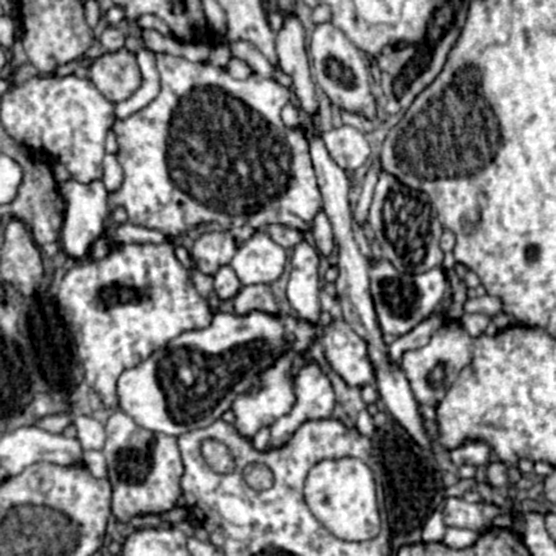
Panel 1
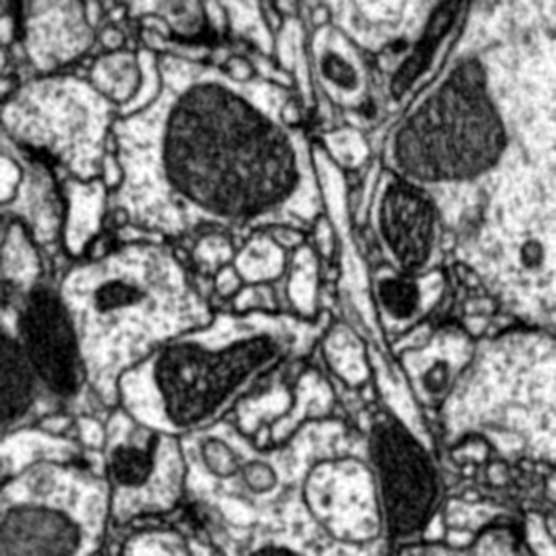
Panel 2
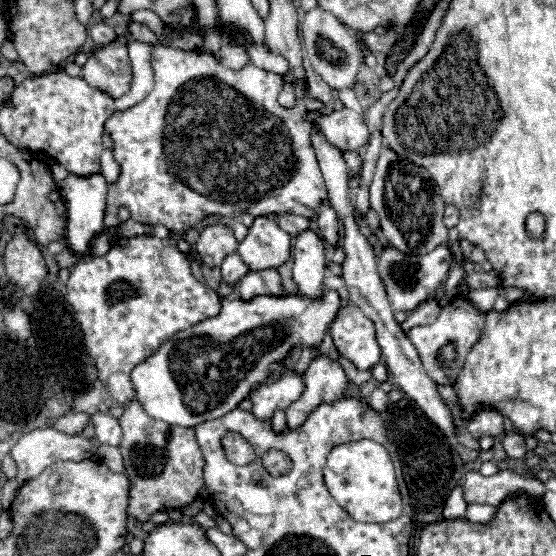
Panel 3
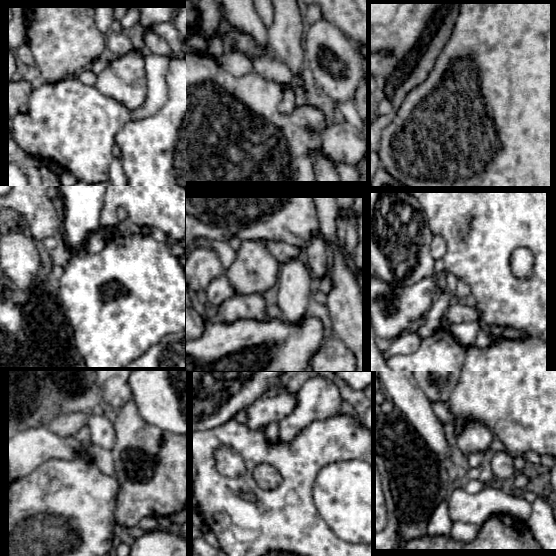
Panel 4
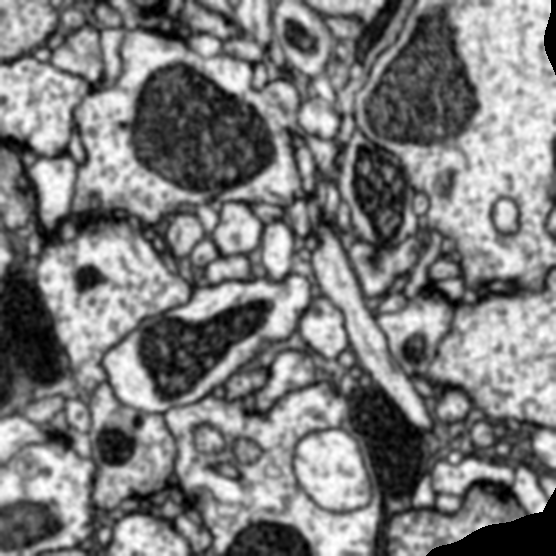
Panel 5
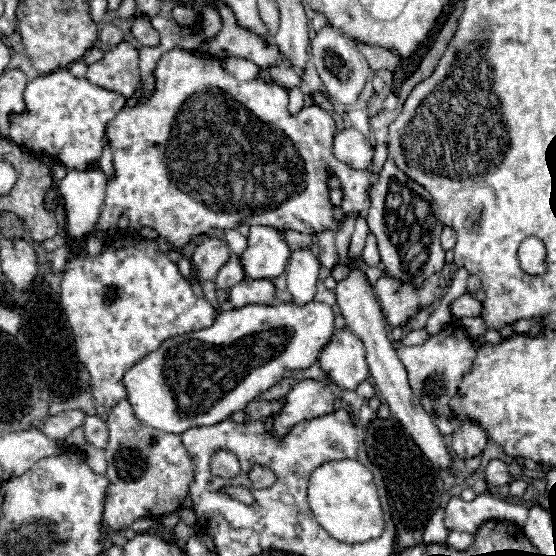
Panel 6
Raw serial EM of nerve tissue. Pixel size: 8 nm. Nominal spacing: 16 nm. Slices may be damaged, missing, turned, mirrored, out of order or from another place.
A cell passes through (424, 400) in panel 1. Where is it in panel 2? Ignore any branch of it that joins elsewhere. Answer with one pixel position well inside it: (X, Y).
(431, 370)

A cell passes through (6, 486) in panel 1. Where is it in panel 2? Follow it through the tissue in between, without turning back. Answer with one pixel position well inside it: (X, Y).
(28, 524)

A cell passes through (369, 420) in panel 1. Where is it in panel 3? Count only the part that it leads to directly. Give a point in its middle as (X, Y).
(380, 399)

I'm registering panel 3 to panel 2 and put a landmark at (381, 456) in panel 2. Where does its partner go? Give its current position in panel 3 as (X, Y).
(397, 435)

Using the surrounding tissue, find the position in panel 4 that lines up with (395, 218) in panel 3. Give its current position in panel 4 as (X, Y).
(382, 246)

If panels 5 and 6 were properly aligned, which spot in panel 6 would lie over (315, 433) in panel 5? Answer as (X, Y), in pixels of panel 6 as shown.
(330, 462)

